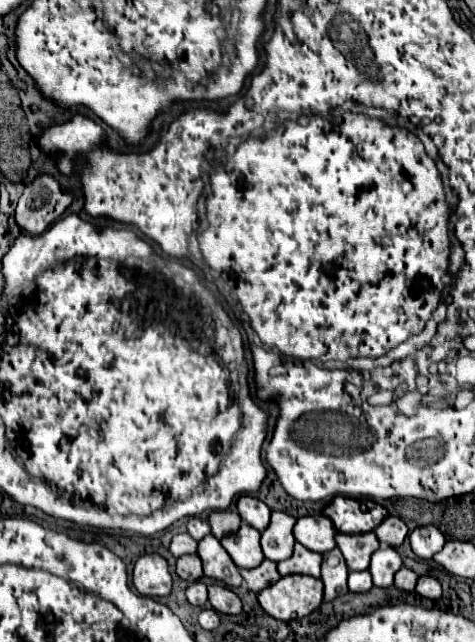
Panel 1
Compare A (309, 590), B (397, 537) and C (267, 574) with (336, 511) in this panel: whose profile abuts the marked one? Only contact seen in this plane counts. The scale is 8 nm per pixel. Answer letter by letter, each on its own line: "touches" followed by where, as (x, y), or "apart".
A: apart
B: touches (381, 522)
C: apart

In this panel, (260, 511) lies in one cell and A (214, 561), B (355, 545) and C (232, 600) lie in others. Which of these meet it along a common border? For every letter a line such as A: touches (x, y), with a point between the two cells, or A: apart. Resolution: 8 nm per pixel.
A: apart
B: apart
C: apart

